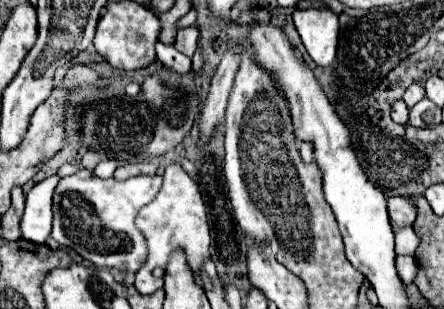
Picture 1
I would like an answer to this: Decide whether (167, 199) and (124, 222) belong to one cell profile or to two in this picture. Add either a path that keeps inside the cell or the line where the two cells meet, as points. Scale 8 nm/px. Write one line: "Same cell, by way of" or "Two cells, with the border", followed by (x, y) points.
Two cells, with the border (136, 273), (145, 264), (148, 251), (144, 235), (137, 229), (135, 219), (138, 212), (146, 204), (157, 198), (163, 186), (163, 177)

